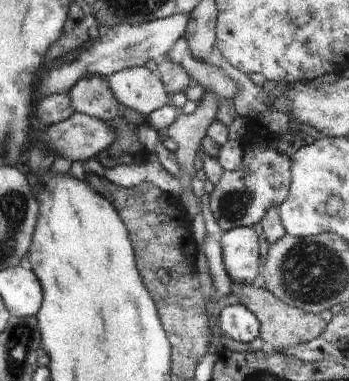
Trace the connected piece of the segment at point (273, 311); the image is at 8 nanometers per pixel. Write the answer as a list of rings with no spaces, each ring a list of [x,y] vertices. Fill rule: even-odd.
[[[232,281],[232,293],[237,294],[243,304],[260,323],[260,337],[267,348],[275,352],[286,351],[290,347],[311,341],[322,335],[326,322],[319,314],[312,314],[302,309],[287,305],[277,299],[265,288],[255,288],[251,284],[238,284]]]

